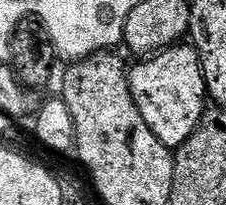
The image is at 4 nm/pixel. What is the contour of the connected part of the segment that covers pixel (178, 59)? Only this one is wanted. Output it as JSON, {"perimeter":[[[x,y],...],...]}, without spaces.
{"perimeter":[[[171,46],[151,55],[143,64],[128,72],[128,91],[134,99],[144,122],[169,146],[181,146],[198,127],[203,112],[208,107],[208,95],[201,58],[194,46]]]}

